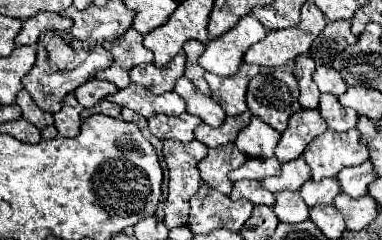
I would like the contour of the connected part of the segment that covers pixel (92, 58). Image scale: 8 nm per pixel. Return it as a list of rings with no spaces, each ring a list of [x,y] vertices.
[[[49,31],[37,41],[37,61],[33,69],[25,75],[23,85],[37,103],[39,109],[47,113],[57,113],[61,109],[61,101],[73,93],[79,85],[93,79],[97,71],[107,69],[111,65],[111,53],[107,53],[101,45],[93,49],[93,53],[83,51],[77,41],[71,39],[67,31]]]

